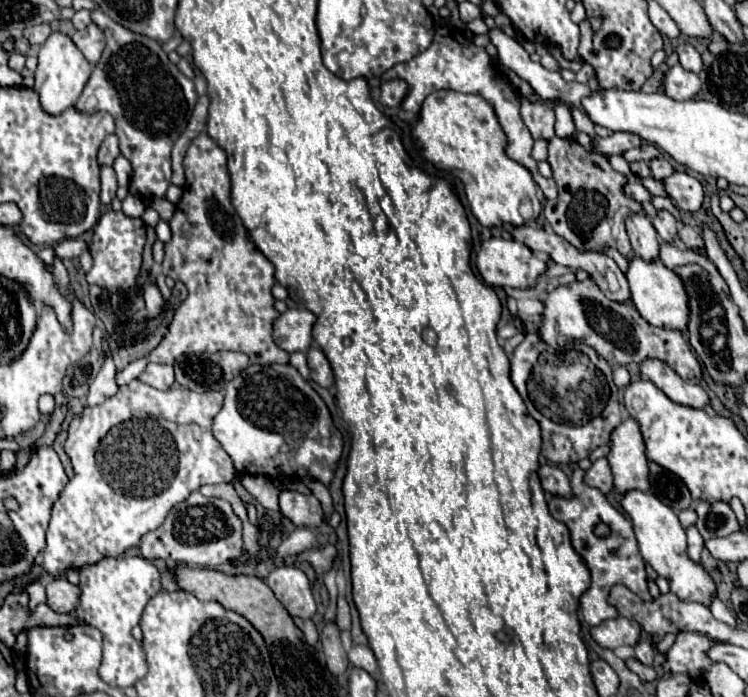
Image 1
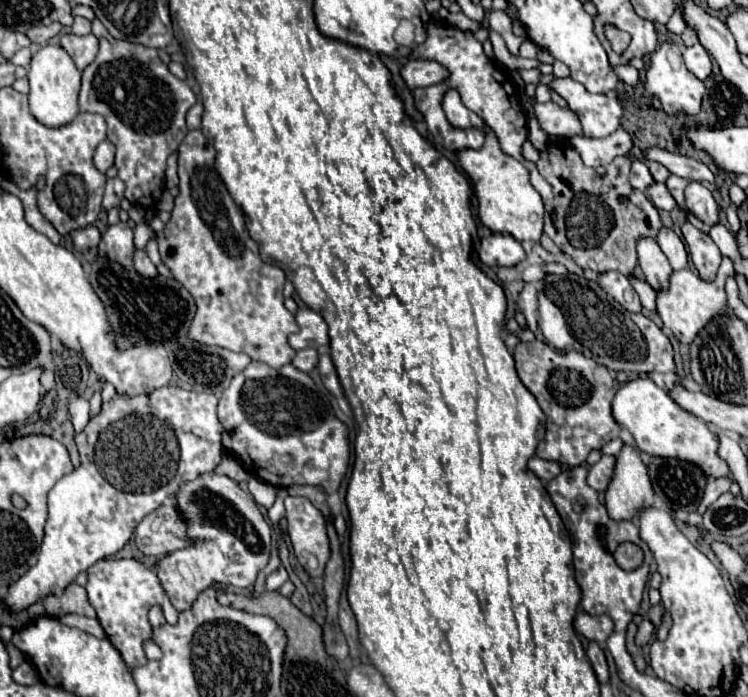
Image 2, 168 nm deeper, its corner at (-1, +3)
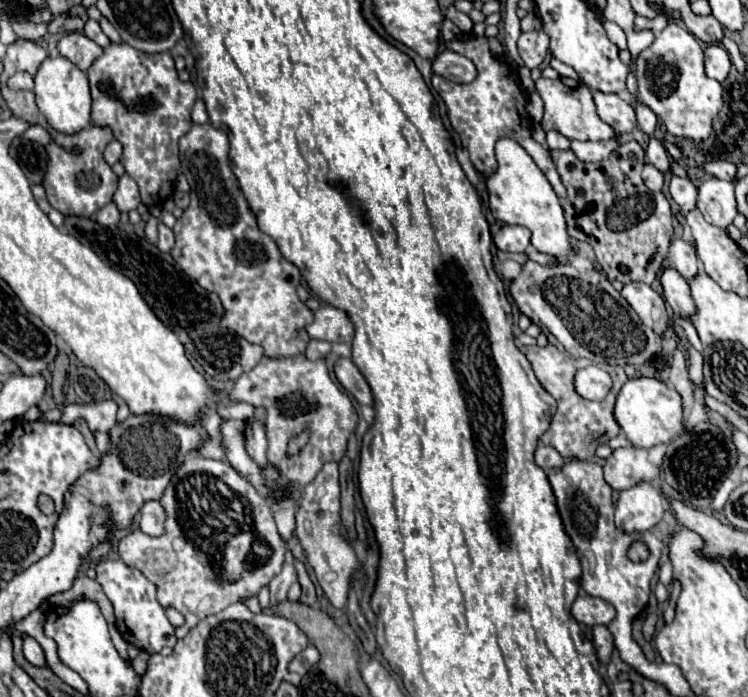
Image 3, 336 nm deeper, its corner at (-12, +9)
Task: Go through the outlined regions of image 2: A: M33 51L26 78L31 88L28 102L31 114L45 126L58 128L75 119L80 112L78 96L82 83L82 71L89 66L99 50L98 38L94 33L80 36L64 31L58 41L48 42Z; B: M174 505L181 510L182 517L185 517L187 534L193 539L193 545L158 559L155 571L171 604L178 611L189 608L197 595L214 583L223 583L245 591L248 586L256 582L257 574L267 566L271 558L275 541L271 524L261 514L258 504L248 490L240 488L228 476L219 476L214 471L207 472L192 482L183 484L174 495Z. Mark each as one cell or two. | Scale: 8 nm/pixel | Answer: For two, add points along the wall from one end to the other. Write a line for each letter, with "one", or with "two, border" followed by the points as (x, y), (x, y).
A: two, border (58, 41), (73, 60), (76, 67), (81, 71)
B: one

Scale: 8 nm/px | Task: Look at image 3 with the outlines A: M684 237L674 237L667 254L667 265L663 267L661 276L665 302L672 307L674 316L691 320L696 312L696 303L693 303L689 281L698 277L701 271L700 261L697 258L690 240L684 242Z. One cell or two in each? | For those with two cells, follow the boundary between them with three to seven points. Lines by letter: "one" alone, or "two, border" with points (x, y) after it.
A: two, border (666, 265), (673, 267), (688, 281)

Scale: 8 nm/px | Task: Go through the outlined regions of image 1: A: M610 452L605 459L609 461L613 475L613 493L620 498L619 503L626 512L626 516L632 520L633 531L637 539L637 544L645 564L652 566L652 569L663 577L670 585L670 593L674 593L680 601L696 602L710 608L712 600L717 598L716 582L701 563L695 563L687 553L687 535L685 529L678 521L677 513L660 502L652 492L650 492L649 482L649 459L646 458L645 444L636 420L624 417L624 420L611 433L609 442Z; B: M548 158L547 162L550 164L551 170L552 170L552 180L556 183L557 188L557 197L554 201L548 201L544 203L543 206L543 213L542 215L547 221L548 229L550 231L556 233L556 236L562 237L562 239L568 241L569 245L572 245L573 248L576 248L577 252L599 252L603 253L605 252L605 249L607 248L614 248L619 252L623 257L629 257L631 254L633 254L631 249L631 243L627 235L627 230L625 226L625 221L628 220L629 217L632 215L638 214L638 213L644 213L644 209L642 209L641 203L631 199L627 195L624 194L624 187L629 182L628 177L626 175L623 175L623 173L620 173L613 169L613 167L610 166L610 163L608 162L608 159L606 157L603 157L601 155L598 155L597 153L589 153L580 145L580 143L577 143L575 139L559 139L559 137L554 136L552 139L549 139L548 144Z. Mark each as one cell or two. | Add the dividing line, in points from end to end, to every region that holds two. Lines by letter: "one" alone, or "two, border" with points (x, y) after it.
A: two, border (649, 491), (628, 490), (621, 498)
B: one

